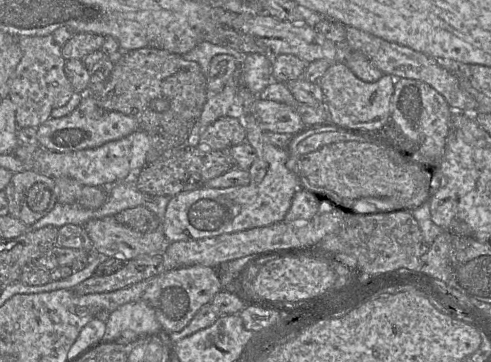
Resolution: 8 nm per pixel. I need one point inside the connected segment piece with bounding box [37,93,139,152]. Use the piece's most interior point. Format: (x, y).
(89, 126)

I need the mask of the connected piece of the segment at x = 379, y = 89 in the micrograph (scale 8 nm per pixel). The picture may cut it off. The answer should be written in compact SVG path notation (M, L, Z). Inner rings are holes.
M332 63L318 81L327 105L327 120L350 127L380 129L390 121L395 79L383 74L376 82L365 82L345 64Z

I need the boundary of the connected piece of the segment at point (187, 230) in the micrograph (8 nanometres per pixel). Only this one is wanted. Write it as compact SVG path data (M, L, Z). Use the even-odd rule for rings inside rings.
M238 85L235 116L242 120L246 129L246 142L251 144L257 154L248 170L250 183L228 188L201 187L172 196L160 227L168 243L209 238L268 226L284 220L300 185L296 175L287 167L288 154L284 148L265 141L265 131L254 116L255 97L247 88Z

